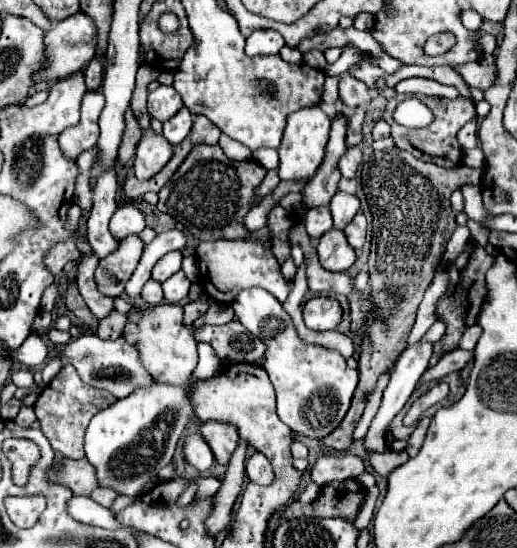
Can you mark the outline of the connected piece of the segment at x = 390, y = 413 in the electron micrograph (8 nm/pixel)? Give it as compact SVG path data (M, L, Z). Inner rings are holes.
M419 340L417 344L407 346L407 348L403 350L403 354L399 356L399 360L397 360L397 364L395 364L395 368L393 368L393 372L391 372L391 380L389 380L385 392L383 392L381 408L379 408L379 412L377 412L377 416L375 416L369 432L367 432L367 436L365 436L367 452L385 452L385 450L387 450L387 444L385 444L385 438L383 438L383 436L385 436L385 430L387 430L389 422L395 418L395 414L405 406L405 402L409 400L409 396L413 394L413 390L415 390L421 374L423 374L423 372L427 370L427 366L429 366L431 354L433 354L433 342Z

